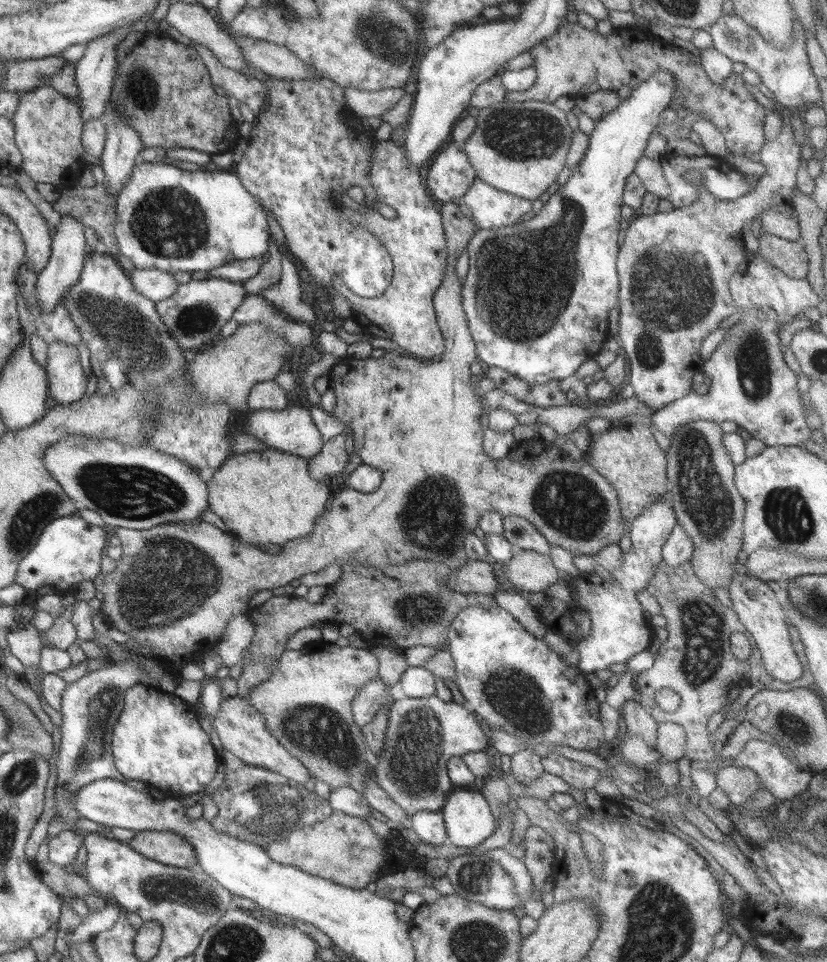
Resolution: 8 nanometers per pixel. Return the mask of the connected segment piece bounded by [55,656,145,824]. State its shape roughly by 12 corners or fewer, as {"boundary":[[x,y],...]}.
{"boundary":[[140,660],[90,671],[62,692],[57,814],[116,770],[111,735]]}

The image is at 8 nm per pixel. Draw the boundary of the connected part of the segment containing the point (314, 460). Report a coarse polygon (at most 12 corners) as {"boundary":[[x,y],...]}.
{"boundary":[[338,434],[308,461],[314,480],[329,480],[348,462],[346,436]]}

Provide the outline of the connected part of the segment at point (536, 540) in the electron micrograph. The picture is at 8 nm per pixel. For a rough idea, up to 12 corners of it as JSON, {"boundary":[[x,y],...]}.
{"boundary":[[523,517],[504,518],[513,548],[551,556],[547,539]]}

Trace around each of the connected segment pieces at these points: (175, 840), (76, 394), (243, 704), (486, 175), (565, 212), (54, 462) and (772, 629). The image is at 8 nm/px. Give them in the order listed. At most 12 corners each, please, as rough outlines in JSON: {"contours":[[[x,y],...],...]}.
{"contours":[[[145,830],[130,846],[146,858],[199,866],[194,847],[174,831]],[[51,339],[45,371],[53,405],[84,398],[76,346]],[[237,695],[210,716],[223,748],[301,785],[302,762]],[[554,103],[479,109],[460,148],[477,178],[533,201],[566,167]],[[667,70],[596,120],[529,221],[476,229],[478,360],[578,372],[619,304],[620,208]],[[67,436],[51,475],[106,526],[210,512],[199,470],[145,444]],[[736,574],[732,609],[775,678],[802,664],[785,612],[766,581]]]}

